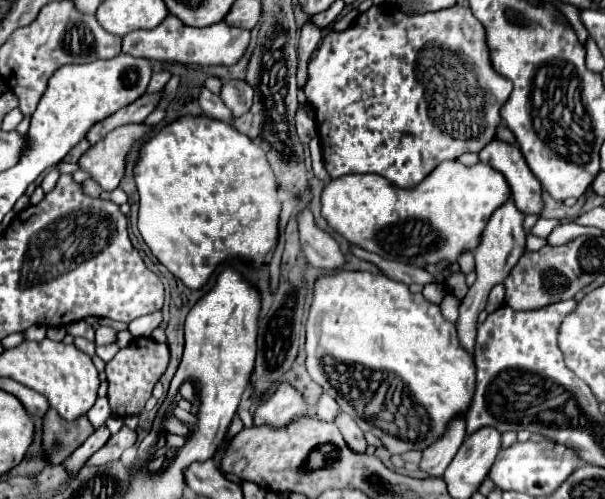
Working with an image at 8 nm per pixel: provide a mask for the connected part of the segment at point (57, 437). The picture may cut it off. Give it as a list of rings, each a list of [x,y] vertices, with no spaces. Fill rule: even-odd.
[[[50,409],[44,417],[44,449],[50,463],[62,463],[66,457],[72,455],[76,447],[84,443],[84,439],[94,431],[92,423],[86,415],[76,421],[60,419],[60,415]]]

